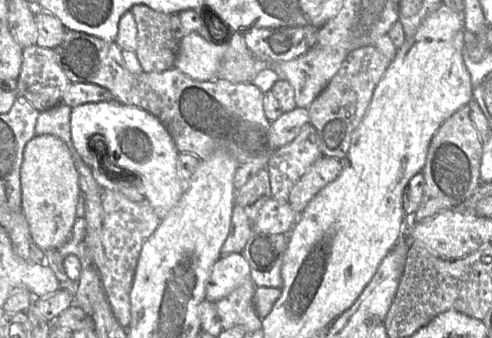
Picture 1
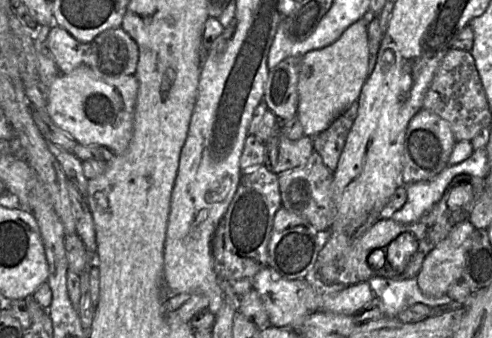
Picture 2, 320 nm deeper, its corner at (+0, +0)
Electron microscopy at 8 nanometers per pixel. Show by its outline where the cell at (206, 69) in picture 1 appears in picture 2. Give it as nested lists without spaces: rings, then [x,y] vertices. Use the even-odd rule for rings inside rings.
[[[369,10],[363,18],[350,25],[335,42],[301,57],[296,117],[302,125],[303,136],[312,138],[327,129],[359,98],[368,77],[368,22],[370,22]]]

